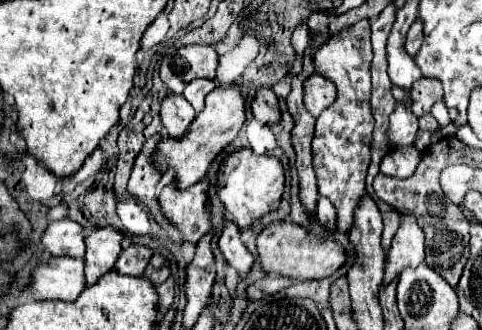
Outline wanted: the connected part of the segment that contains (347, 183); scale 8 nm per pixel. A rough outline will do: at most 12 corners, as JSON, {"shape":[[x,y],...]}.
{"shape":[[370,21],[312,49],[338,97],[318,119],[320,195],[350,233],[366,171]]}

